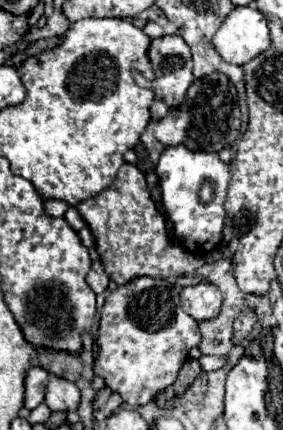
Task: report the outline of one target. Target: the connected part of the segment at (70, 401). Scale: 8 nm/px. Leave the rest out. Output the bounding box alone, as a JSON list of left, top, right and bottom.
[46,376,80,410]

